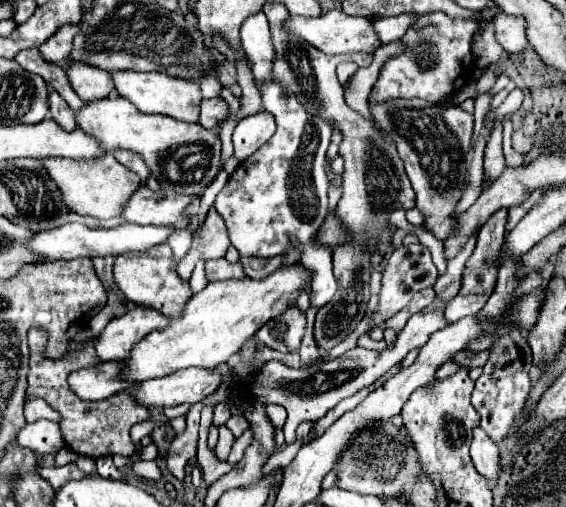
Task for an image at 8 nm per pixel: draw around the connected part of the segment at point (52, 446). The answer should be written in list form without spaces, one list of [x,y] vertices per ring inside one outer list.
[[[38,420],[32,424],[26,424],[18,434],[18,446],[30,448],[36,454],[52,454],[58,452],[64,442],[60,436],[60,428],[54,426],[54,422]]]

